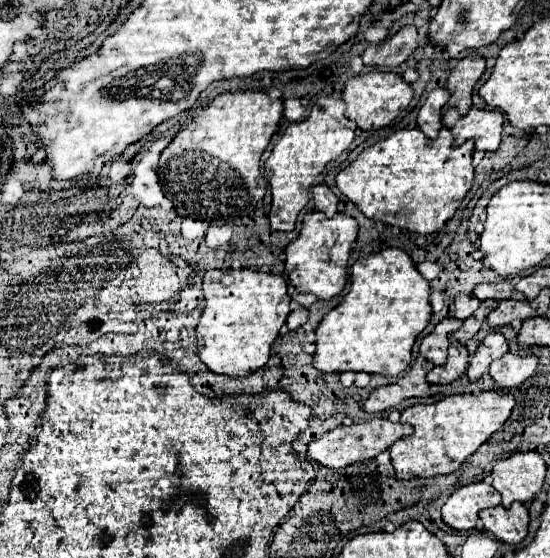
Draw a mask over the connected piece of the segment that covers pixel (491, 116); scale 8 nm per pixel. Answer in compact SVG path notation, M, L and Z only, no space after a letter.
M470 108L466 116L460 116L452 126L454 142L462 144L464 140L472 138L476 150L496 150L500 146L504 116L498 110L480 110Z

